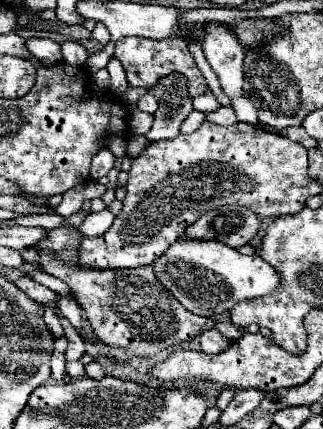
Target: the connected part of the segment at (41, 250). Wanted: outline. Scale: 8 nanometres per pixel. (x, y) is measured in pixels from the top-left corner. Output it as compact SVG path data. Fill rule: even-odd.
M71 224L47 230L47 236L33 248L23 248L21 256L25 262L41 266L47 274L61 278L77 304L87 312L87 320L99 342L123 348L127 354L137 358L149 358L165 348L179 342L193 340L205 326L203 316L191 314L183 308L163 286L157 282L151 266L143 268L121 268L121 270L99 270L79 264L79 246L85 236Z

